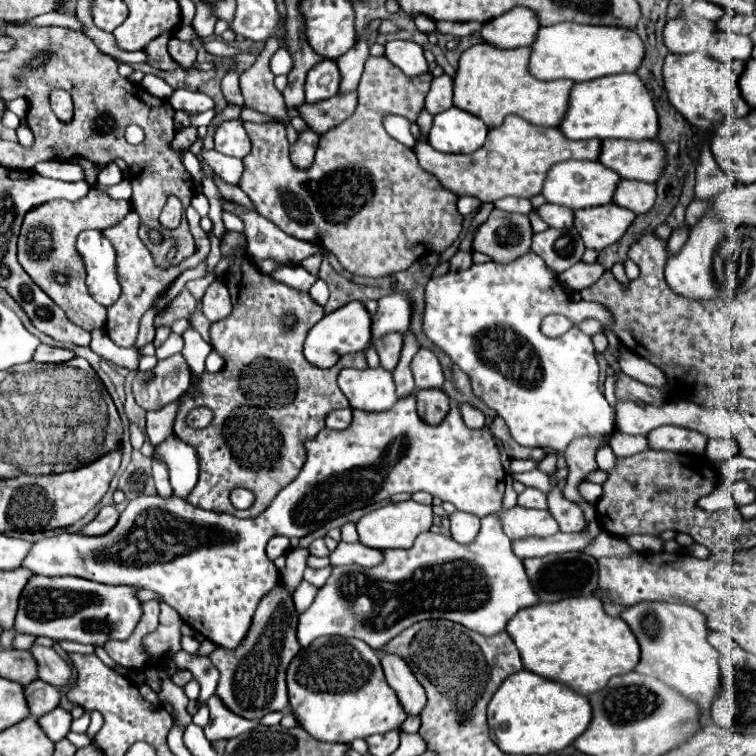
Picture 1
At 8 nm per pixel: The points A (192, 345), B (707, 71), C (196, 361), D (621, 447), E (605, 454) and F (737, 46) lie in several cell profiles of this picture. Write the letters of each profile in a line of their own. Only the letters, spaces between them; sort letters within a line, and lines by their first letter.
A C
B
D
E
F

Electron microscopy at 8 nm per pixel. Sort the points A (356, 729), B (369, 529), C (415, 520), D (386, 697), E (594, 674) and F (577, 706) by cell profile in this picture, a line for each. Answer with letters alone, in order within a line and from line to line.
A D
B C
E
F

